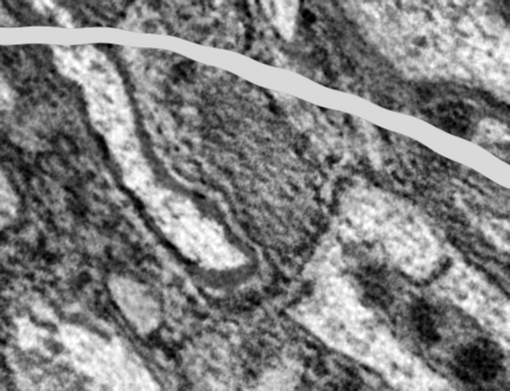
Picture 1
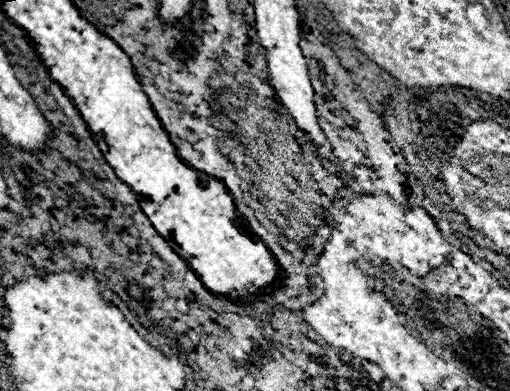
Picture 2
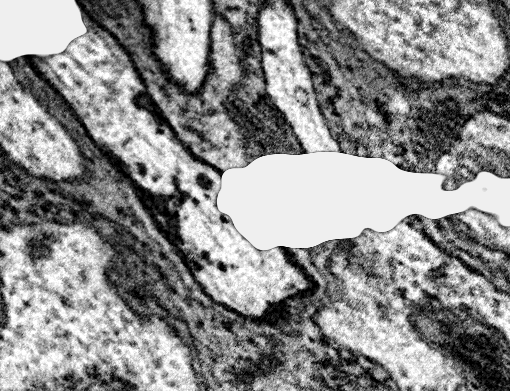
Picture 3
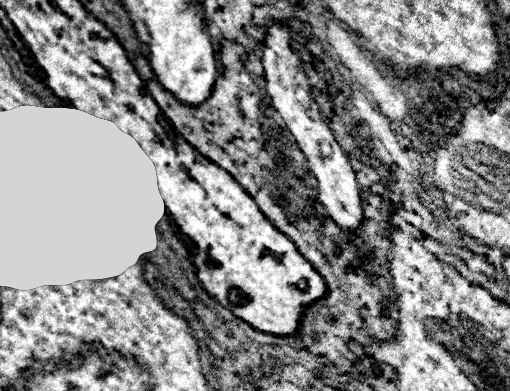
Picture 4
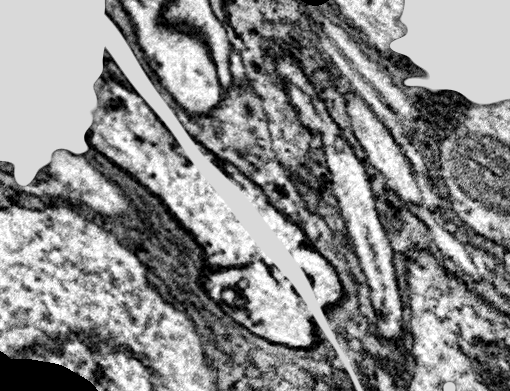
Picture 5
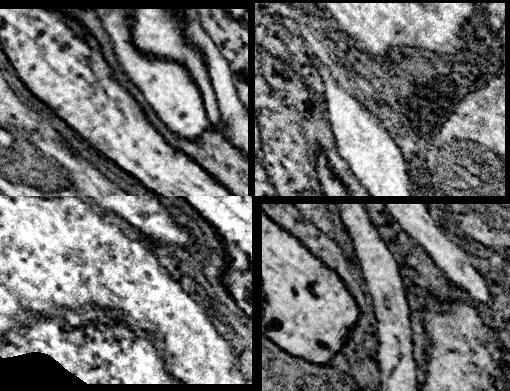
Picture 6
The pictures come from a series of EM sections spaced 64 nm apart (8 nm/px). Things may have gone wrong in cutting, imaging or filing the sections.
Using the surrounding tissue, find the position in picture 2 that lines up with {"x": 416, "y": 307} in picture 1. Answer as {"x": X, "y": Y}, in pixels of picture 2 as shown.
{"x": 418, "y": 298}

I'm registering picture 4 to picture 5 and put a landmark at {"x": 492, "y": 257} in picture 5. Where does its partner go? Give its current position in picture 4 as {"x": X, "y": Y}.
{"x": 488, "y": 260}

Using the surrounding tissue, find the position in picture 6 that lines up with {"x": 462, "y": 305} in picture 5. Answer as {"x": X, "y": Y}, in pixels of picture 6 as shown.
{"x": 466, "y": 315}

